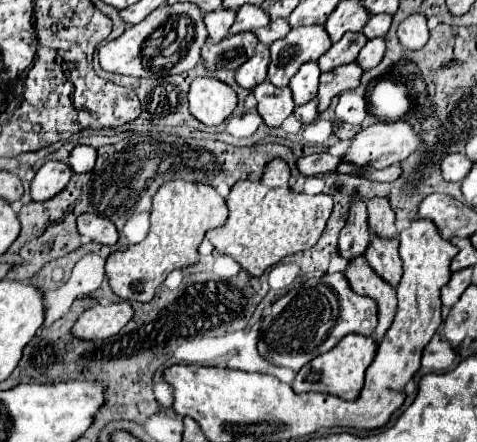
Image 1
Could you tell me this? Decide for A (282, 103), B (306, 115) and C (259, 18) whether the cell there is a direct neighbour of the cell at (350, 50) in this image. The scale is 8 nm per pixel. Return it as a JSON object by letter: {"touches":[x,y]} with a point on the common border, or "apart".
{"A":"apart","B":"apart","C":"apart"}

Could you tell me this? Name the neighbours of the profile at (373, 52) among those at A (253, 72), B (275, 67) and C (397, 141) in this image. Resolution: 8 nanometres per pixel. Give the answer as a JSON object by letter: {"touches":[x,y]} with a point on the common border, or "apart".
{"A":"apart","B":"apart","C":"apart"}

